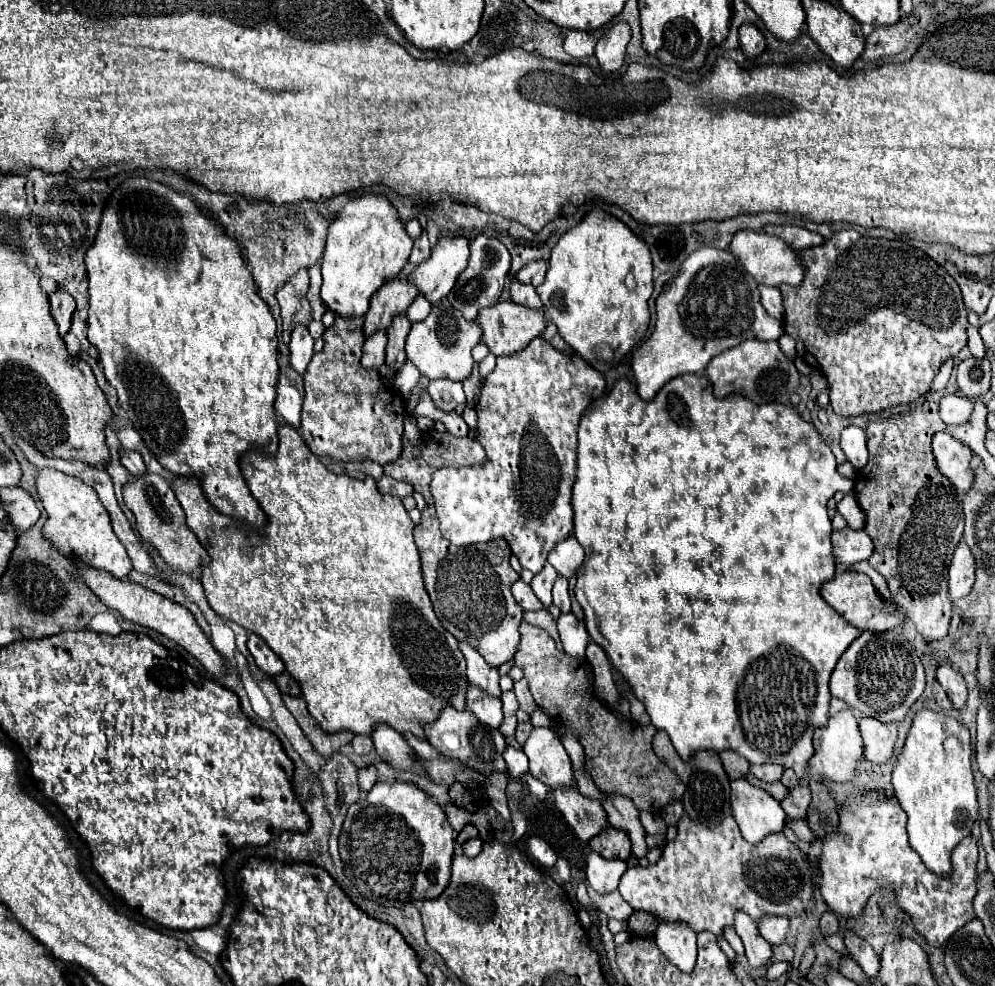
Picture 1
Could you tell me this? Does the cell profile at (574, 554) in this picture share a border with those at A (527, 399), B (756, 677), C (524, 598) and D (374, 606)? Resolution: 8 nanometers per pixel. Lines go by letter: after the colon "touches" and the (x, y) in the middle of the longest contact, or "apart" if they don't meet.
A: touches (556, 544)
B: touches (582, 549)
C: apart
D: apart

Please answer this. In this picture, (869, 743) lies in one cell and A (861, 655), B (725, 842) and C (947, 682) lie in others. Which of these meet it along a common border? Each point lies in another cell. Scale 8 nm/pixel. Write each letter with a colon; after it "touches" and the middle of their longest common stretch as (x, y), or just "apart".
A: touches (878, 719)
B: apart
C: apart

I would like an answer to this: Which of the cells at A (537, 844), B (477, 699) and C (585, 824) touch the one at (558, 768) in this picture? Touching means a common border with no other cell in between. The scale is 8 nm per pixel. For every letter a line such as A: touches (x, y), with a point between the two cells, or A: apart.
A: apart
B: apart
C: touches (564, 786)

